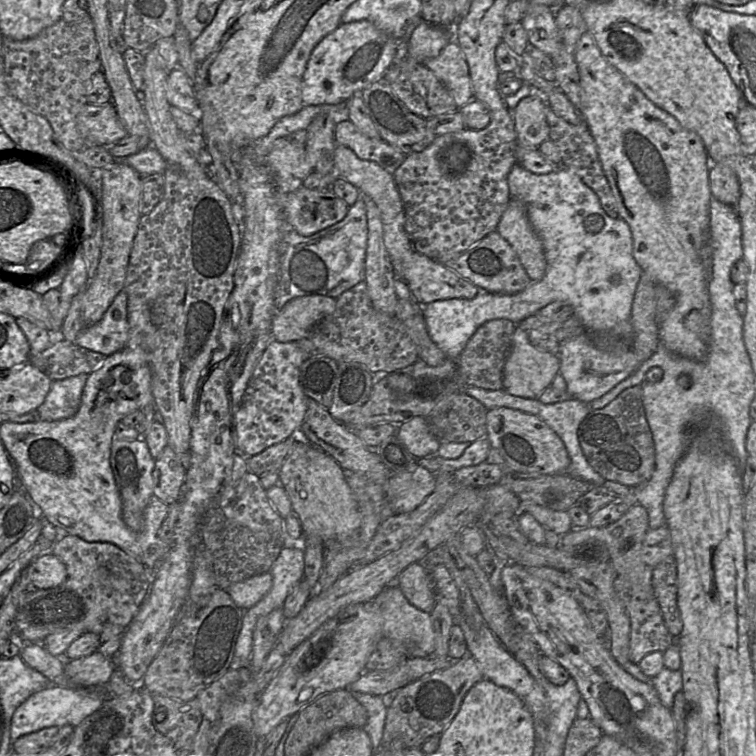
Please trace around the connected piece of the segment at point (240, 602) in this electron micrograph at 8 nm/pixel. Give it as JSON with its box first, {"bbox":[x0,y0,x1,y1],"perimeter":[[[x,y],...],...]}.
{"bbox":[227,572,273,610],"perimeter":[[[266,572],[232,584],[227,592],[237,606],[248,610],[265,597],[272,585],[273,576]]]}

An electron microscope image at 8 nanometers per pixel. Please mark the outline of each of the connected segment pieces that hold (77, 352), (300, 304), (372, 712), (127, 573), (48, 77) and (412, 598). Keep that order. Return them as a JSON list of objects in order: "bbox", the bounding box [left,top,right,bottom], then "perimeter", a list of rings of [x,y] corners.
[{"bbox":[28,335,107,381],"perimeter":[[[59,335],[59,337],[55,337],[55,342],[50,347],[37,355],[31,356],[30,349],[30,360],[28,362],[39,368],[52,381],[58,381],[79,374],[90,374],[98,370],[104,364],[106,358],[107,356],[104,354],[78,346]]]},{"bbox":[272,295,336,342],"perimeter":[[[309,295],[293,299],[273,318],[272,341],[299,342],[321,320],[335,310],[336,298],[324,295]]]},{"bbox":[353,692,393,753],"perimeter":[[[353,692],[353,695],[367,711],[368,719],[363,729],[369,735],[375,753],[382,745],[382,736],[388,707],[387,702],[393,694],[389,697],[381,697]]]},{"bbox":[15,534,157,644],"perimeter":[[[70,534],[54,543],[50,552],[66,565],[67,578],[55,588],[42,590],[30,586],[25,592],[15,618],[15,630],[23,639],[28,644],[42,644],[47,636],[64,629],[82,629],[98,635],[108,624],[117,624],[127,629],[148,598],[155,579],[155,571],[151,569],[157,568],[147,568],[135,557],[111,543],[87,542]]]},{"bbox":[2,16,116,170],"perimeter":[[[90,16],[78,23],[60,19],[33,38],[3,38],[2,55],[5,81],[12,94],[49,122],[58,142],[75,159],[93,170],[104,170],[116,161],[107,147],[85,138],[76,124],[80,109],[88,103],[91,78],[101,71],[99,47]]]},{"bbox":[395,563,436,613],"perimeter":[[[414,563],[405,568],[396,578],[395,586],[399,587],[408,601],[418,609],[431,613],[436,603],[428,569]]]}]

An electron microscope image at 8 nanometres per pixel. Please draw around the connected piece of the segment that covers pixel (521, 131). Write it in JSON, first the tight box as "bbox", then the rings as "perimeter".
{"bbox":[513,95,549,152],"perimeter":[[[529,95],[522,98],[513,109],[517,133],[516,152],[522,148],[537,150],[549,139],[547,104],[539,97]]]}

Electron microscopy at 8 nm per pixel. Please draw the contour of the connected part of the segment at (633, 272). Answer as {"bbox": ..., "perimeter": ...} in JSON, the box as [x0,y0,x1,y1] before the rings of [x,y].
{"bbox":[409,165,643,403],"perimeter":[[[515,165],[508,174],[509,191],[526,206],[531,226],[542,242],[546,259],[546,270],[542,279],[532,281],[523,291],[510,294],[480,292],[474,298],[442,299],[423,306],[423,315],[431,340],[446,354],[447,360],[439,366],[430,366],[418,358],[409,368],[412,377],[452,377],[456,374],[455,361],[464,350],[475,331],[485,322],[493,319],[508,319],[519,324],[537,314],[554,301],[564,301],[572,306],[574,315],[582,322],[585,333],[561,343],[558,351],[559,374],[566,381],[566,390],[572,398],[590,403],[603,396],[618,383],[635,372],[642,363],[626,345],[626,338],[632,335],[630,325],[631,309],[637,284],[643,271],[633,256],[633,238],[629,225],[620,217],[611,218],[603,210],[599,198],[572,171],[556,167],[548,174],[536,174]]]}

